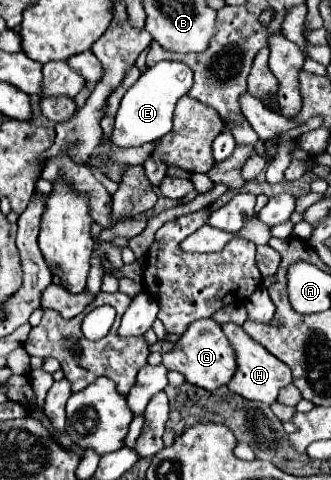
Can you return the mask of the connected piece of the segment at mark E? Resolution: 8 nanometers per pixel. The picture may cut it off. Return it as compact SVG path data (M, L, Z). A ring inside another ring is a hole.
M159 61L157 65L145 69L133 87L121 99L119 111L115 115L115 129L111 141L119 147L137 147L143 143L157 141L171 131L173 109L179 97L183 97L193 85L193 73L187 65L179 61Z

